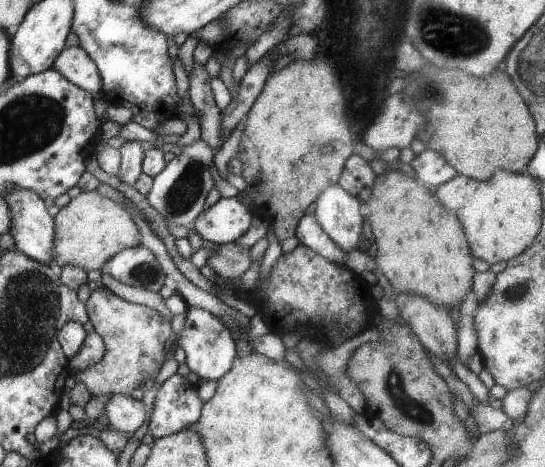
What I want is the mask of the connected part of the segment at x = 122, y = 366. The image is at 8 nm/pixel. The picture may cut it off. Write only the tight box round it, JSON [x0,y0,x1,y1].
[69,286,172,395]

